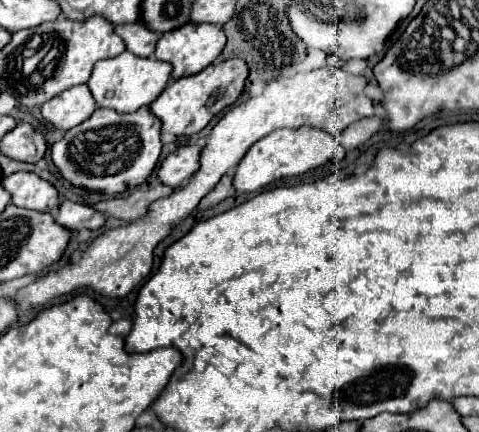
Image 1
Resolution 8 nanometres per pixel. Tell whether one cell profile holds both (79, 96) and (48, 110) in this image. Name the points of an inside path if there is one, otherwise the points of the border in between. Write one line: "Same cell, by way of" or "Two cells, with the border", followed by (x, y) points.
Same cell, by way of (61, 107)

